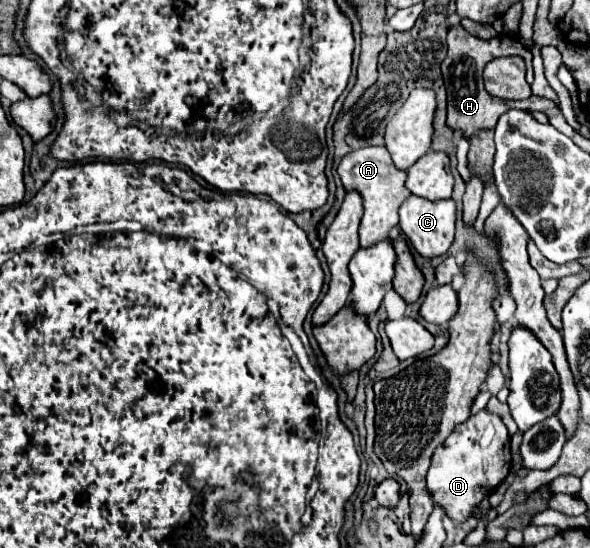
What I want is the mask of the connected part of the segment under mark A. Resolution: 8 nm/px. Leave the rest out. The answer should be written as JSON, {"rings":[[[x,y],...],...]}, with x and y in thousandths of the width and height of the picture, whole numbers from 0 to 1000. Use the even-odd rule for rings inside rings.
{"rings":[[[620,266],[586,281],[573,303],[573,318],[586,347],[607,347],[617,365],[617,394],[610,405],[610,449],[631,449],[658,434],[661,420],[675,409],[675,380],[695,358],[685,339],[688,314],[671,307],[654,266]]]}

